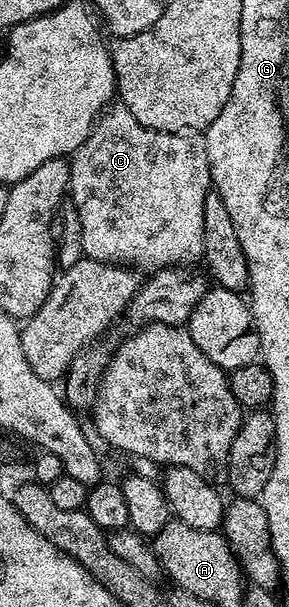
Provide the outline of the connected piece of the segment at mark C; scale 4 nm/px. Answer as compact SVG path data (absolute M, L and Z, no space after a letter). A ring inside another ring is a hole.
M114 104L94 124L94 131L69 159L70 189L82 229L82 252L97 262L113 262L139 272L186 268L202 258L204 200L211 193L205 141L197 133L165 134L144 128L132 112Z

